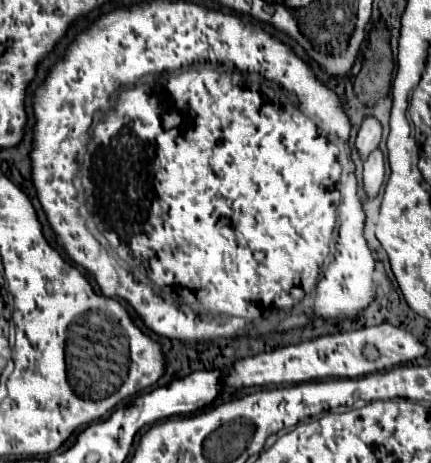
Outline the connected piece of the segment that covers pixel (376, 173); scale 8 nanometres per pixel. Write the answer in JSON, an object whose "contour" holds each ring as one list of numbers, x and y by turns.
{"contour":[[374,149,364,161,364,191,374,197,384,181,384,153]]}

